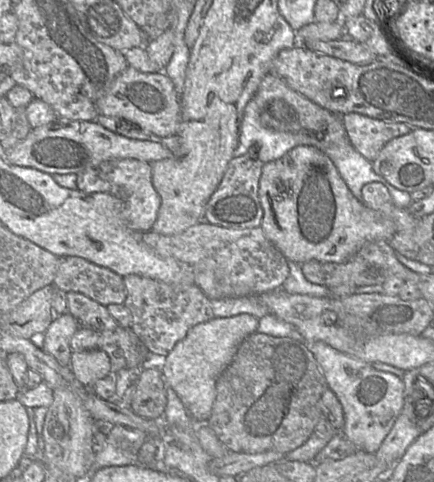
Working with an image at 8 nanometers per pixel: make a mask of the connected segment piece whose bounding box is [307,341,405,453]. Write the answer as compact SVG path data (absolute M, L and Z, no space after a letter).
M322 341L307 344L326 378L328 388L342 405L345 423L339 432L358 450L376 453L403 408L404 382L400 377L378 371L371 363L340 352Z

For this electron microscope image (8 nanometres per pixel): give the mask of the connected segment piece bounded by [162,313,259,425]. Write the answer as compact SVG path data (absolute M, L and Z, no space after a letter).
M246 313L214 317L192 327L163 360L162 374L167 385L177 393L197 425L205 424L211 416L218 378L232 362L243 340L257 332L258 322L258 318Z

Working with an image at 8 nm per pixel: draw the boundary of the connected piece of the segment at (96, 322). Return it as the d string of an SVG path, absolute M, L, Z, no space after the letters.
M78 292L66 293L68 312L81 325L90 327L97 332L114 330L119 324L111 316L107 307Z

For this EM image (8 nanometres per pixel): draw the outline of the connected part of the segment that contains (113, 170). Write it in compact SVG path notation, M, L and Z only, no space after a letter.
M132 158L111 159L96 167L87 168L77 175L78 189L86 194L109 193L122 201L122 222L131 230L145 232L152 230L156 221L161 199L152 183L151 164Z

